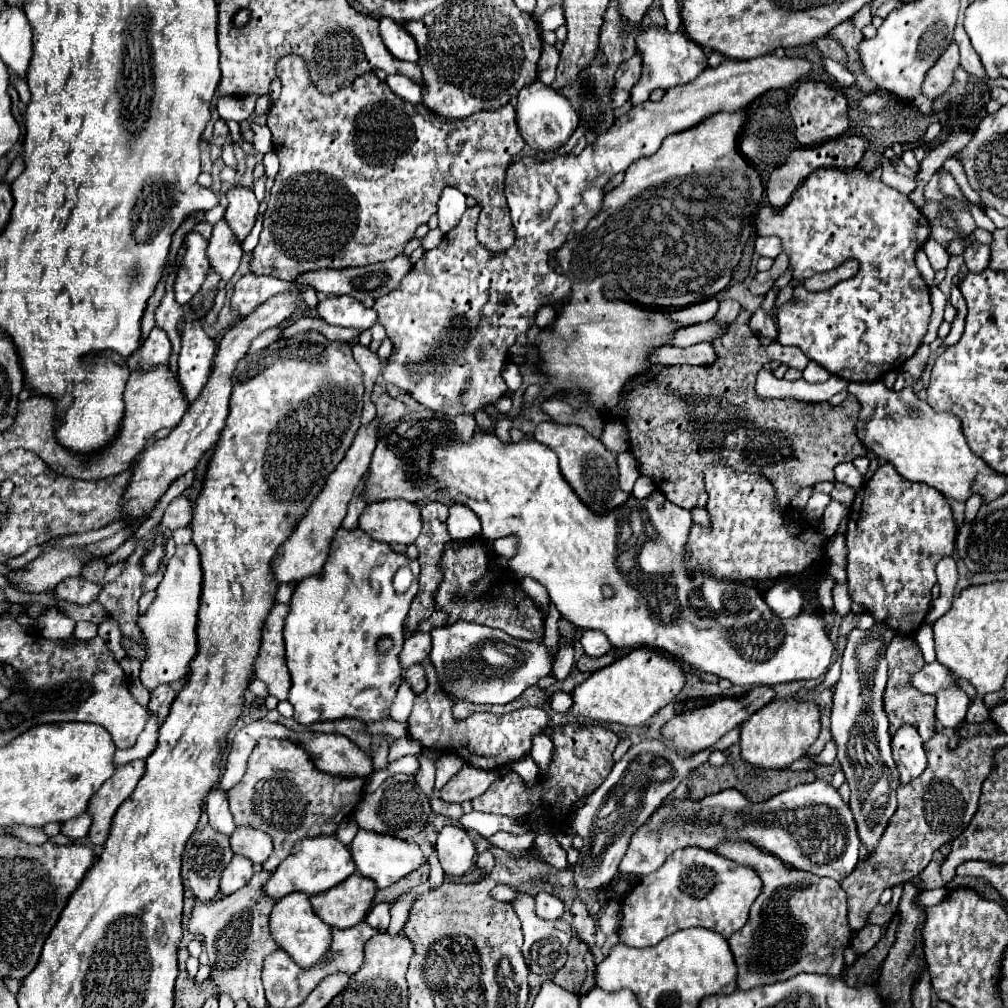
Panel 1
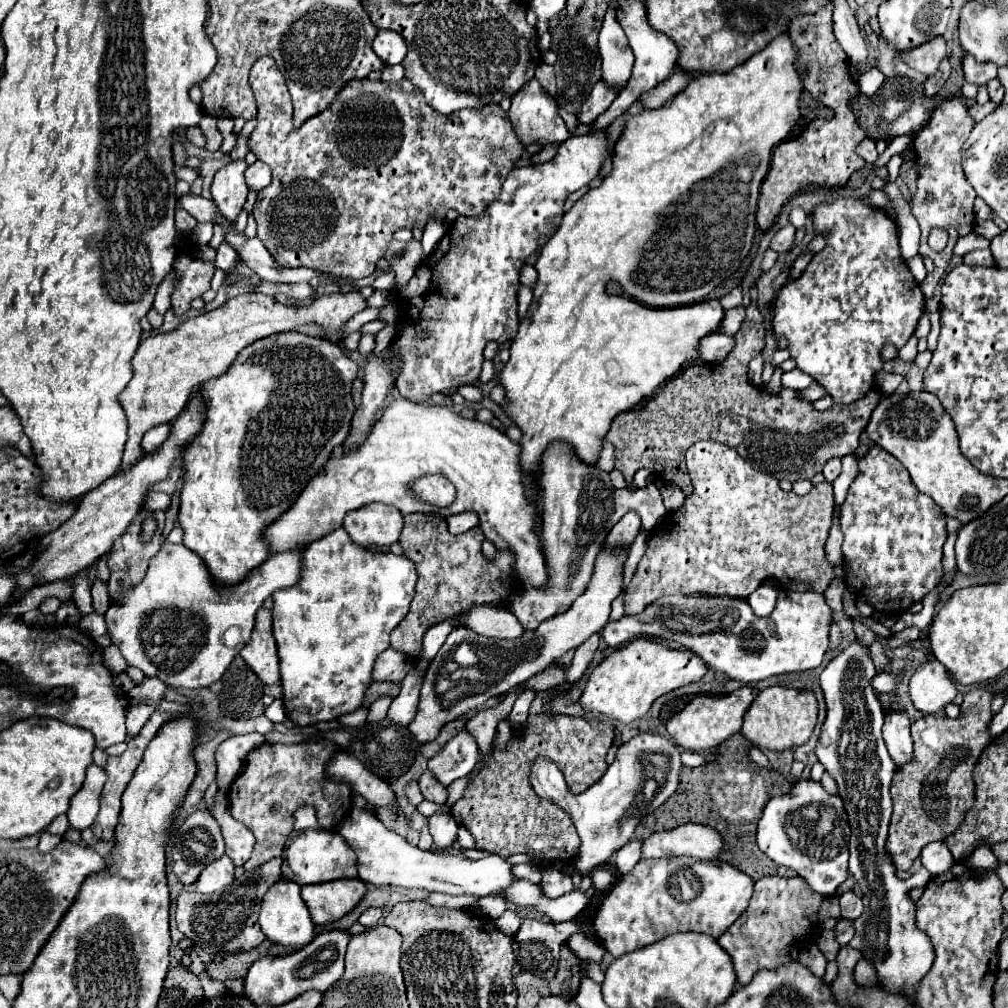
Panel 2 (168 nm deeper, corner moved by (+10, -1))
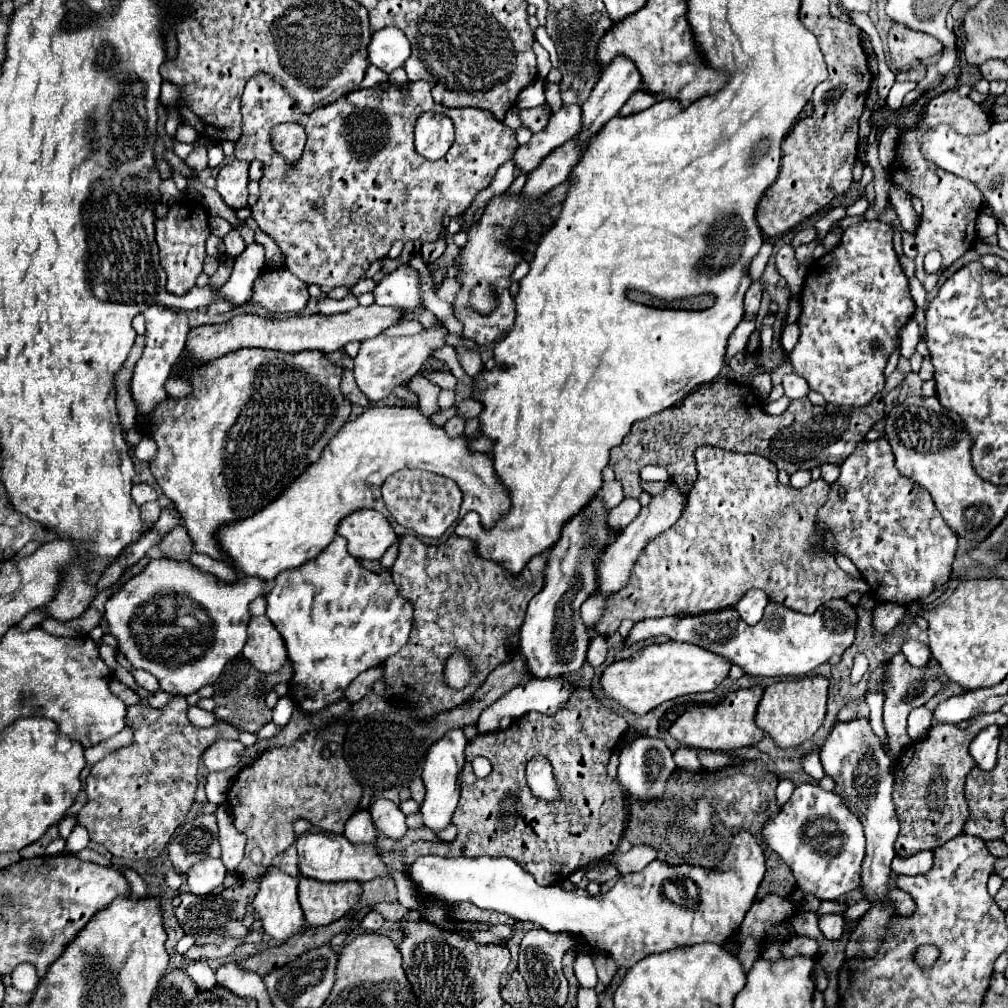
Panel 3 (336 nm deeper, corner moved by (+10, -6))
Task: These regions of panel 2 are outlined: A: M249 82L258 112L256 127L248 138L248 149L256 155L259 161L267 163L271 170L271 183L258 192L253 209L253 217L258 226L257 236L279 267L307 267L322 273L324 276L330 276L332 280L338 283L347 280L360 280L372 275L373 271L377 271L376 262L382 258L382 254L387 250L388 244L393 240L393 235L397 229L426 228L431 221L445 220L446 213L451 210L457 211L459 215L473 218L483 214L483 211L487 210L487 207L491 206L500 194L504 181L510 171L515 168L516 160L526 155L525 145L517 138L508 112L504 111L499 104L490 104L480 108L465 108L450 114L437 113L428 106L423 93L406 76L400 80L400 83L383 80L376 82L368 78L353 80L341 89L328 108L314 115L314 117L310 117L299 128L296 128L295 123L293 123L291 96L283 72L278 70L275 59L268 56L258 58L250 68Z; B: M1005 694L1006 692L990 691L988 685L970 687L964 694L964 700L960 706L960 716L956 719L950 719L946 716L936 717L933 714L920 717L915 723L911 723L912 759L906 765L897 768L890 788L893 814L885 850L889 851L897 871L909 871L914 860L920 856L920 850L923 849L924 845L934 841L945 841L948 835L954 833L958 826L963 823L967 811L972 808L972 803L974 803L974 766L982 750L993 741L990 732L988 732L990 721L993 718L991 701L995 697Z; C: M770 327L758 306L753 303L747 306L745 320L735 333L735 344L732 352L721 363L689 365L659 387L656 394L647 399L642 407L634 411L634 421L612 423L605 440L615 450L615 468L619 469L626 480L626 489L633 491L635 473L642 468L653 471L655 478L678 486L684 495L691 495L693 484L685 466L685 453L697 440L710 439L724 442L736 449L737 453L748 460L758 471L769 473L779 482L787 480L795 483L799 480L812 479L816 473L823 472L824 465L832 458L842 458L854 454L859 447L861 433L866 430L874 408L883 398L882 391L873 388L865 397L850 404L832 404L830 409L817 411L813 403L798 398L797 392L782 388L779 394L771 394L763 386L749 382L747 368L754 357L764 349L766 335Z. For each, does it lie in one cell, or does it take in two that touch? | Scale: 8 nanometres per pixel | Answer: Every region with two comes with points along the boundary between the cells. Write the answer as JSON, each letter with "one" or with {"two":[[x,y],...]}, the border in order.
{"A":"one","B":"one","C":"one"}

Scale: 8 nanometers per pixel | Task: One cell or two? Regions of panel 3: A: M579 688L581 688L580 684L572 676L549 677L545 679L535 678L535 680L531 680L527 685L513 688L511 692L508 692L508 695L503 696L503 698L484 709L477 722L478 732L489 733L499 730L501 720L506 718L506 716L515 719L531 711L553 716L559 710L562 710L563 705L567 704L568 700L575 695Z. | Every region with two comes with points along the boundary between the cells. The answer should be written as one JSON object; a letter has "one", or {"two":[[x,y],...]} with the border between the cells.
{"A":"one"}

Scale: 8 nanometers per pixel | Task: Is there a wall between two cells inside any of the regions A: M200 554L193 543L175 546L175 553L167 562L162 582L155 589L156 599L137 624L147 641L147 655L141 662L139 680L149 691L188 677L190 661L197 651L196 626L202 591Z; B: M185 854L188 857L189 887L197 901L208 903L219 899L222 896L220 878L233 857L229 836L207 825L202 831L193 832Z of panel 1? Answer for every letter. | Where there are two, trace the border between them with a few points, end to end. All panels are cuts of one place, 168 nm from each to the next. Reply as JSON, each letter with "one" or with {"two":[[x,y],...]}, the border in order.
{"A":"one","B":"one"}

